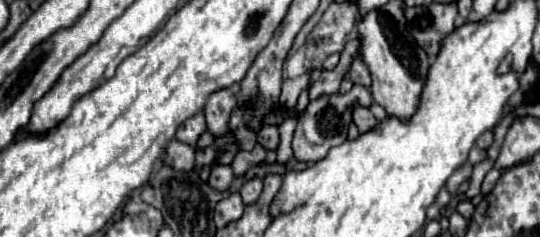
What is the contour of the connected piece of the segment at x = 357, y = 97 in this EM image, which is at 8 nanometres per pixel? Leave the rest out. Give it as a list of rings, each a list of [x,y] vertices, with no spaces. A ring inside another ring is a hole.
[[[354,85],[346,95],[322,95],[316,101],[310,101],[308,107],[304,109],[304,113],[298,117],[296,123],[296,131],[294,131],[294,141],[292,141],[292,149],[294,149],[294,157],[298,161],[304,163],[314,163],[324,159],[324,155],[328,153],[330,147],[336,147],[340,143],[346,141],[346,127],[352,121],[352,109],[354,103],[362,105],[362,107],[370,107],[372,103],[372,93],[364,87],[364,85]]]

